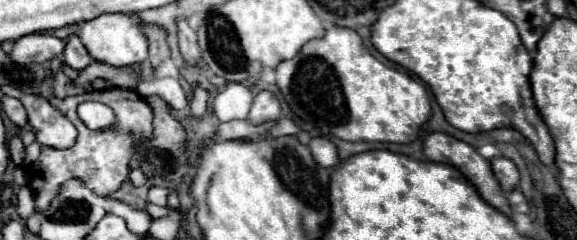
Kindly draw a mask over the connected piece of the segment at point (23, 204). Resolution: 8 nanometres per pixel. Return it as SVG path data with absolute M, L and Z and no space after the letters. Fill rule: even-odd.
M23 186L17 194L17 214L27 220L31 214L35 212L35 198L33 198L33 192L29 186Z

